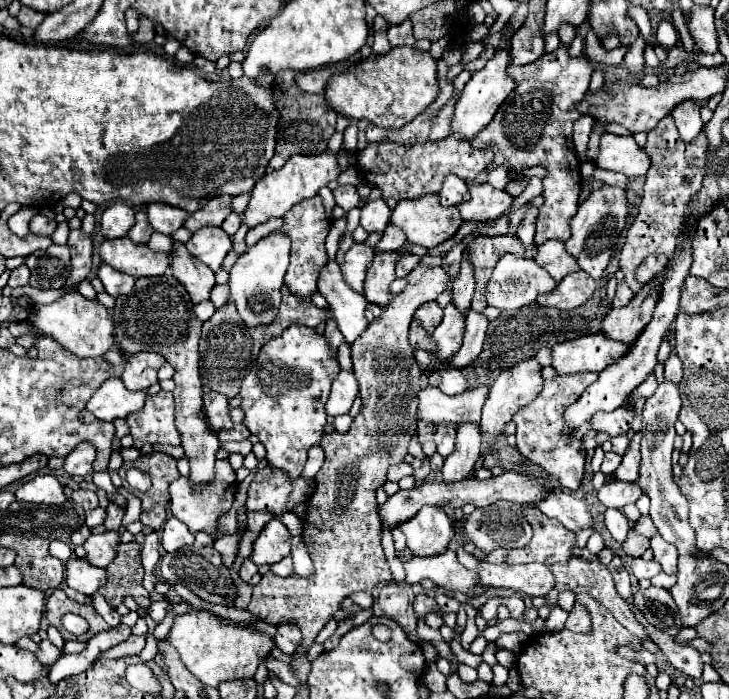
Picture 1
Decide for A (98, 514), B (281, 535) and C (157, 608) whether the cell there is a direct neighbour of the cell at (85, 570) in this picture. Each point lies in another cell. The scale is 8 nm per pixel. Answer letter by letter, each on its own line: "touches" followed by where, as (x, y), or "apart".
A: apart
B: apart
C: apart

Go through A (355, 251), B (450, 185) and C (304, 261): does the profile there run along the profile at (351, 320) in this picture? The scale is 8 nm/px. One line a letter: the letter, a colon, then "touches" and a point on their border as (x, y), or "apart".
A: touches (348, 282)
B: apart
C: touches (320, 274)

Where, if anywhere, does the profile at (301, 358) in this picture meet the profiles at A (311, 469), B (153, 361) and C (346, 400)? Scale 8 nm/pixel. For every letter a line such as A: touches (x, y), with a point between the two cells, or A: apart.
A: touches (307, 457)
B: apart
C: touches (329, 393)

